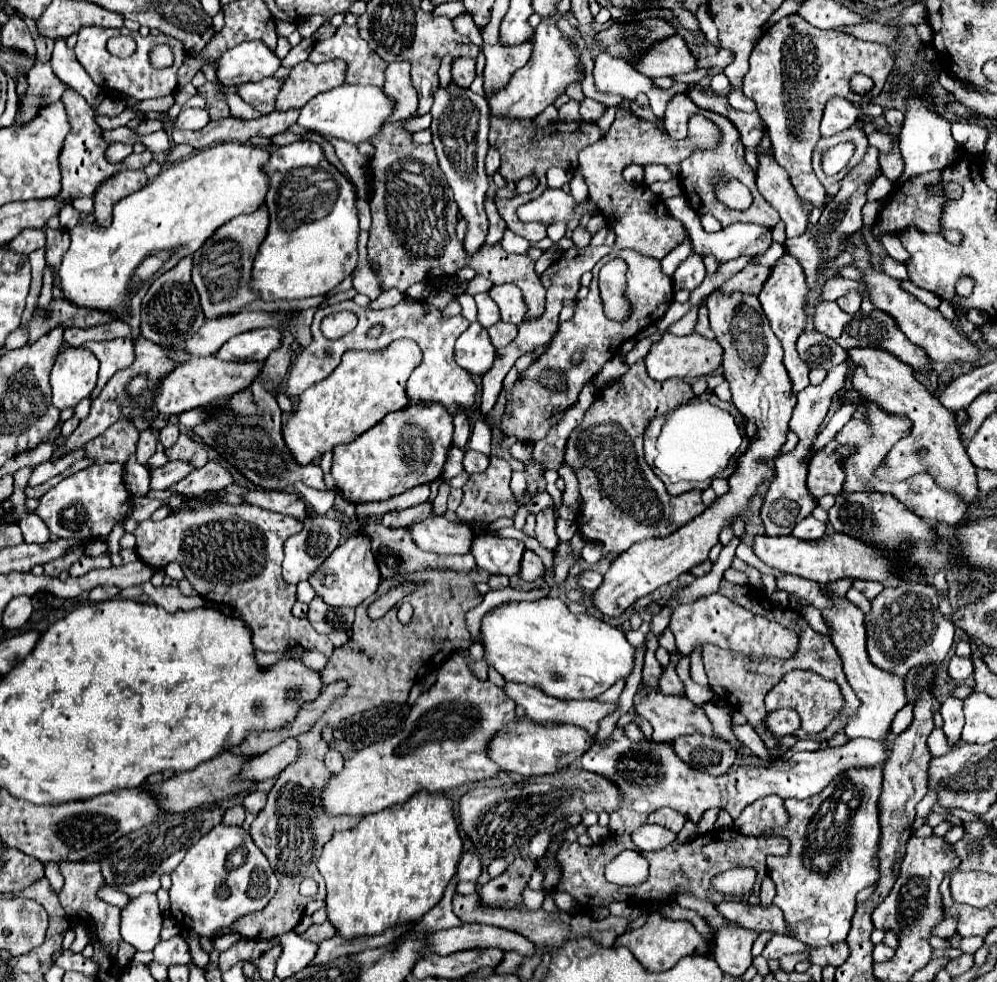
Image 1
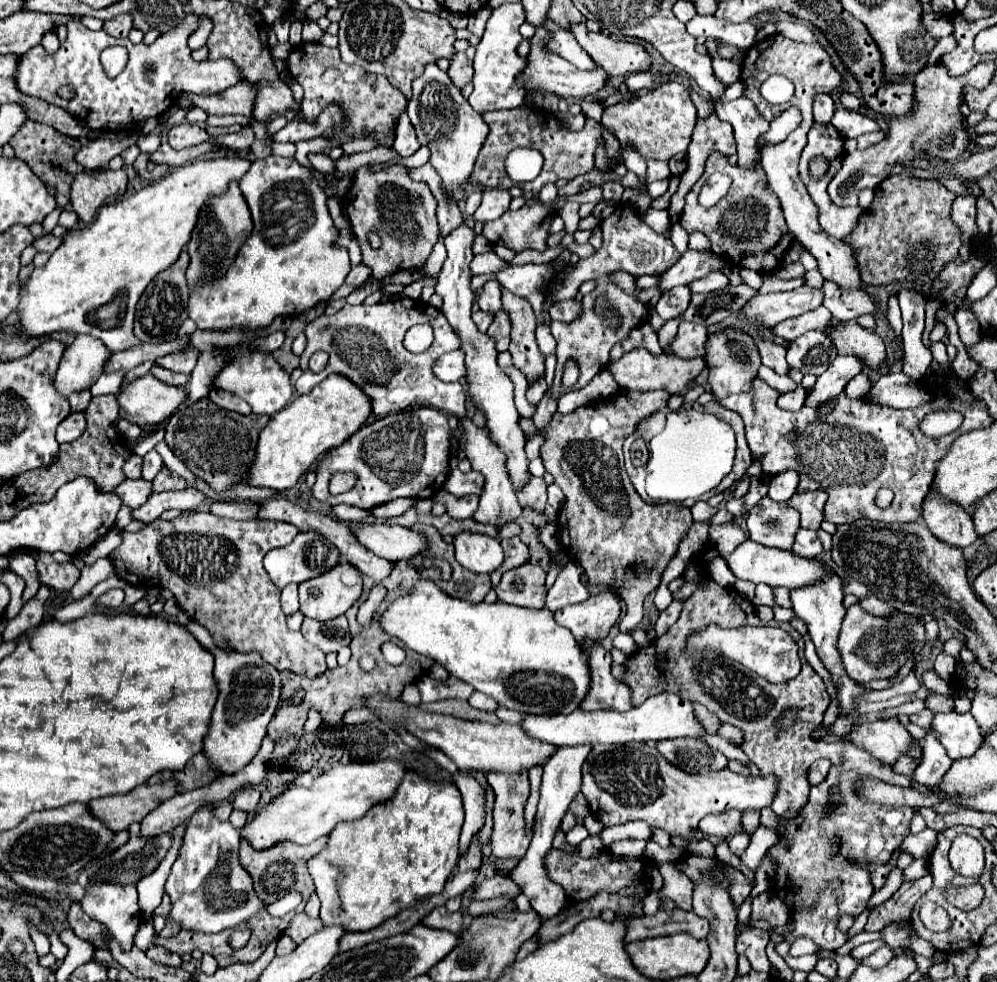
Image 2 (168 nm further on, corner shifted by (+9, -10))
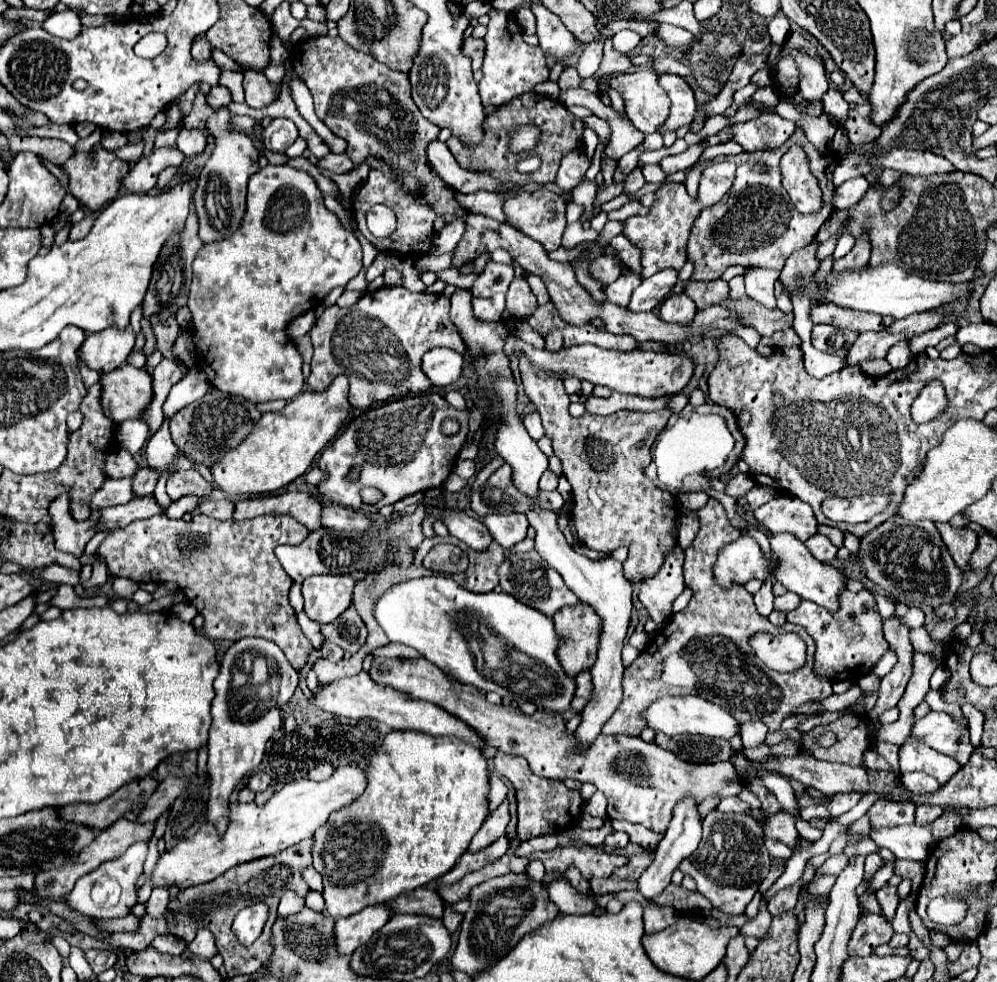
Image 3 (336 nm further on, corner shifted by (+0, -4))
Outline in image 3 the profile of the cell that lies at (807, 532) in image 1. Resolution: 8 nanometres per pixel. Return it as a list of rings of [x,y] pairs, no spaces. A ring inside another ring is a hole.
[[[819,533],[811,535],[811,539],[805,541],[805,547],[813,553],[815,559],[819,559],[823,563],[831,563],[837,555],[837,547],[825,535],[819,535]]]

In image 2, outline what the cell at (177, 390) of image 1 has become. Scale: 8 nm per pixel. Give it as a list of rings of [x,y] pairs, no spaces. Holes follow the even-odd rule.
[[[154,375],[138,377],[124,383],[116,393],[122,415],[140,427],[156,425],[170,417],[178,405],[184,401],[186,389],[168,387]]]

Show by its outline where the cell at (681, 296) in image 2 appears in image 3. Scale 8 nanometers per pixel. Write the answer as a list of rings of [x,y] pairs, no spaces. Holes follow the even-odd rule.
[[[681,291],[681,293],[675,293],[675,295],[667,297],[661,303],[659,317],[663,321],[669,321],[669,323],[689,323],[695,313],[697,313],[695,303],[687,297],[685,291]]]

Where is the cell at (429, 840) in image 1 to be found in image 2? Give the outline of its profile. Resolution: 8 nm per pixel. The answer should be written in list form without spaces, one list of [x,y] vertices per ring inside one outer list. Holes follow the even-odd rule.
[[[408,769],[394,797],[374,805],[360,821],[338,823],[326,847],[308,861],[320,897],[320,919],[324,925],[342,925],[346,931],[366,931],[378,927],[398,909],[414,905],[418,899],[442,893],[442,885],[458,863],[458,839],[464,823],[464,807],[460,791],[450,781],[438,781]]]

